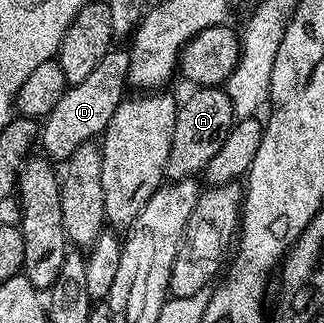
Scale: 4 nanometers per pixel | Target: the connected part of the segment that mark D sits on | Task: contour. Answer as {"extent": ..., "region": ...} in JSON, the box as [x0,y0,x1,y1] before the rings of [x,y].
{"extent":[40,48,130,163],"region":[[[111,48],[104,59],[96,63],[84,83],[69,86],[60,103],[56,103],[56,107],[52,107],[52,111],[41,122],[40,149],[51,162],[66,163],[81,145],[101,138],[109,127],[116,107],[127,96],[130,80],[130,54],[125,48],[118,48]]]}

